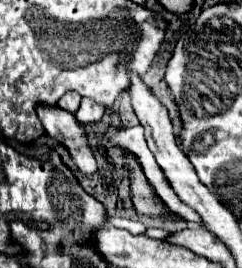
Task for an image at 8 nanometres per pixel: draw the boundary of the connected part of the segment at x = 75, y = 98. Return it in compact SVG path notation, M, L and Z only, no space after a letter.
M66 93L62 99L60 99L60 103L58 103L58 107L60 109L66 109L66 111L70 111L70 113L76 113L78 111L78 107L80 107L80 95L78 93Z

